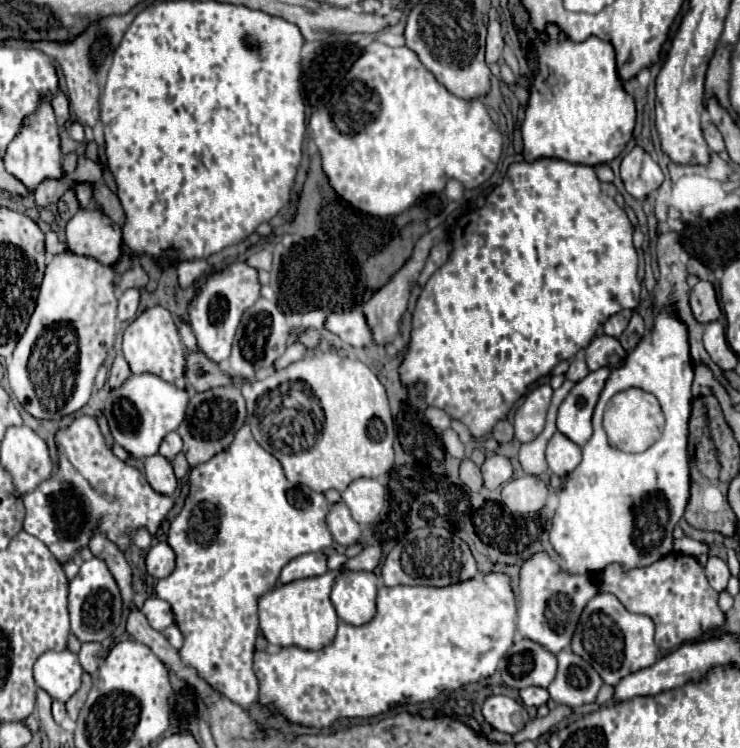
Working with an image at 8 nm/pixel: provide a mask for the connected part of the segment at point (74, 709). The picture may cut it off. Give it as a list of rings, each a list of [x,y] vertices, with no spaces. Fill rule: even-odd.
[[[85,672],[83,674],[83,682],[81,682],[81,688],[65,702],[65,706],[67,706],[67,712],[69,712],[69,716],[75,720],[77,718],[77,714],[79,714],[79,710],[81,710],[81,706],[85,704],[85,698],[87,698],[87,694],[89,694],[89,690],[91,690],[91,676]]]

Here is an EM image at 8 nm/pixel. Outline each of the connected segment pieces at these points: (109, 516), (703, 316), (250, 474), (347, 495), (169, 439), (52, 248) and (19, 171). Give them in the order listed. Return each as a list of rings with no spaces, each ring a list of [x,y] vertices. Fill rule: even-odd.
[[[75,418],[67,428],[57,432],[55,442],[59,450],[59,470],[49,480],[41,482],[31,494],[23,496],[23,530],[27,534],[39,538],[59,562],[65,562],[71,560],[81,546],[87,546],[91,532],[97,528],[121,550],[125,550],[125,542],[131,540],[127,528],[145,526],[151,534],[157,532],[175,500],[155,492],[145,474],[113,456],[95,418]]]
[[[699,282],[691,292],[691,310],[701,324],[709,324],[721,318],[721,308],[711,282]]]
[[[245,424],[239,432],[237,432],[237,438],[233,440],[233,446],[229,446],[229,450],[221,452],[221,454],[215,454],[209,462],[203,462],[199,466],[195,466],[189,474],[189,496],[185,500],[185,506],[181,510],[181,514],[171,522],[171,528],[169,528],[169,546],[173,548],[173,552],[177,554],[177,566],[175,570],[157,582],[155,586],[155,592],[161,600],[169,602],[171,608],[173,608],[173,614],[175,614],[175,624],[179,626],[179,630],[183,632],[183,638],[185,638],[185,644],[183,648],[179,650],[179,656],[183,660],[185,666],[197,670],[197,674],[211,686],[213,692],[229,698],[231,702],[235,702],[237,706],[241,706],[245,712],[249,712],[251,704],[255,702],[257,698],[257,678],[255,678],[255,672],[253,672],[253,654],[255,654],[255,638],[259,634],[259,620],[257,620],[257,598],[265,592],[269,592],[273,586],[277,586],[279,582],[279,574],[283,570],[283,566],[301,556],[301,554],[307,554],[307,552],[321,552],[325,548],[329,548],[333,544],[333,538],[331,538],[331,532],[327,528],[327,522],[325,522],[325,516],[329,512],[329,504],[325,500],[323,494],[317,494],[309,488],[299,488],[299,486],[291,486],[283,474],[283,468],[281,468],[281,462],[265,452],[253,438],[249,426]],[[187,522],[187,528],[181,528],[181,524]]]
[[[359,478],[347,486],[341,498],[351,510],[353,520],[361,526],[367,526],[379,518],[385,506],[385,488],[377,480]]]
[[[169,432],[169,434],[163,438],[163,442],[161,442],[159,454],[165,456],[165,458],[169,458],[169,460],[173,460],[173,458],[181,452],[181,448],[183,448],[181,436],[179,436],[177,432]]]
[[[49,230],[47,234],[45,234],[45,250],[49,252],[49,254],[59,254],[61,250],[65,250],[67,246],[63,244],[63,242],[59,242],[59,238],[57,238],[57,234],[53,232],[53,230]]]
[[[41,104],[41,110],[25,122],[25,130],[9,144],[9,150],[3,158],[5,168],[19,178],[29,190],[33,190],[39,182],[45,178],[61,178],[63,168],[61,168],[61,150],[59,150],[59,128],[53,116],[53,108],[49,104]]]

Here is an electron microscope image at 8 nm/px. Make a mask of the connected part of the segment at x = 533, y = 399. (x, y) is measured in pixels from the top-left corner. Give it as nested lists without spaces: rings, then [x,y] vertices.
[[[541,384],[525,396],[513,420],[515,438],[519,442],[531,442],[537,434],[541,434],[541,430],[545,428],[545,416],[551,404],[551,396],[553,388],[549,384]]]

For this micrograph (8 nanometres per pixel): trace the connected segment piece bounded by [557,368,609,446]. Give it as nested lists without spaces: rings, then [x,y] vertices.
[[[609,368],[589,372],[563,400],[557,414],[557,430],[577,446],[591,438],[591,416],[609,376]]]

